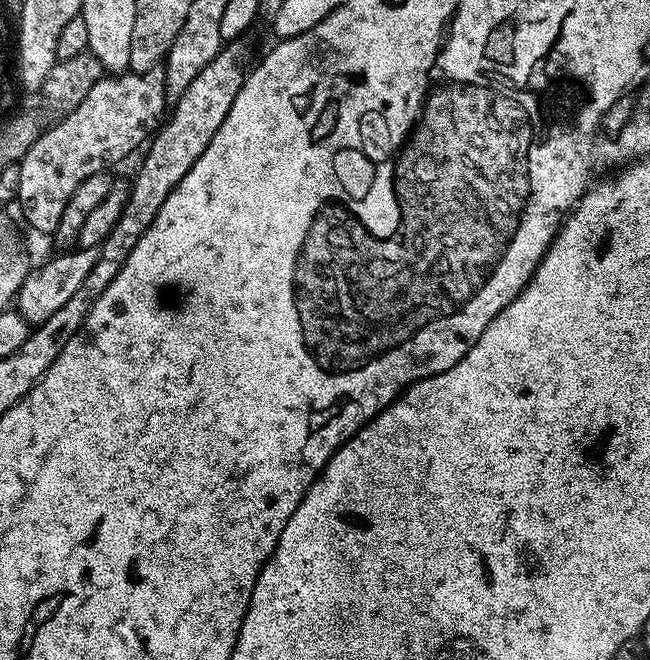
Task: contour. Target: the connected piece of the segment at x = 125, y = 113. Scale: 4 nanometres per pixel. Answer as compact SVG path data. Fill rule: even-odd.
M125 70L119 74L105 75L98 81L94 90L78 102L78 106L70 113L61 115L60 121L53 128L45 127L40 133L38 142L24 159L20 161L20 195L18 205L24 220L36 232L55 233L58 222L62 218L62 210L66 210L66 202L70 202L70 194L90 178L90 174L111 169L111 164L124 160L140 143L143 145L160 127L166 116L166 89L163 71L133 72Z

